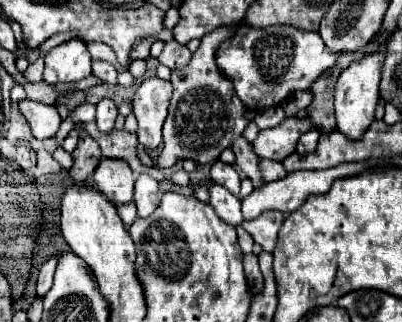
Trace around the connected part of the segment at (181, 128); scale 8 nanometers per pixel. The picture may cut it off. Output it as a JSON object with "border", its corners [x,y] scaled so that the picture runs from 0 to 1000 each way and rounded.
{"border":[[[540,87],[540,99],[520,106],[520,112],[505,112],[500,118],[500,143],[480,161],[470,199],[450,205],[450,211],[435,211],[425,217],[425,242],[420,255],[430,261],[430,298],[425,298],[425,323],[420,323],[420,360],[410,373],[410,391],[405,391],[405,466],[391,491],[391,516],[396,522],[425,522],[435,516],[440,503],[455,503],[455,497],[485,497],[490,509],[525,509],[540,497],[540,484],[560,466],[560,460],[575,460],[580,435],[590,435],[609,391],[619,385],[619,373],[609,366],[609,348],[614,335],[604,329],[600,311],[590,311],[590,292],[580,280],[580,261],[555,242],[555,230],[545,224],[540,199],[535,199],[535,155],[540,155],[540,137],[550,137],[550,124],[565,124],[570,112],[585,112],[585,87]]]}

